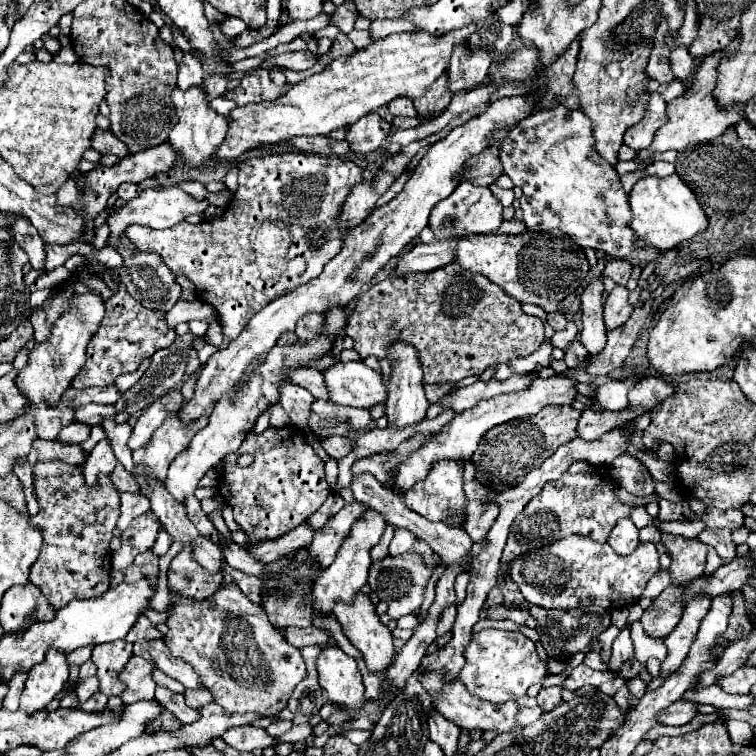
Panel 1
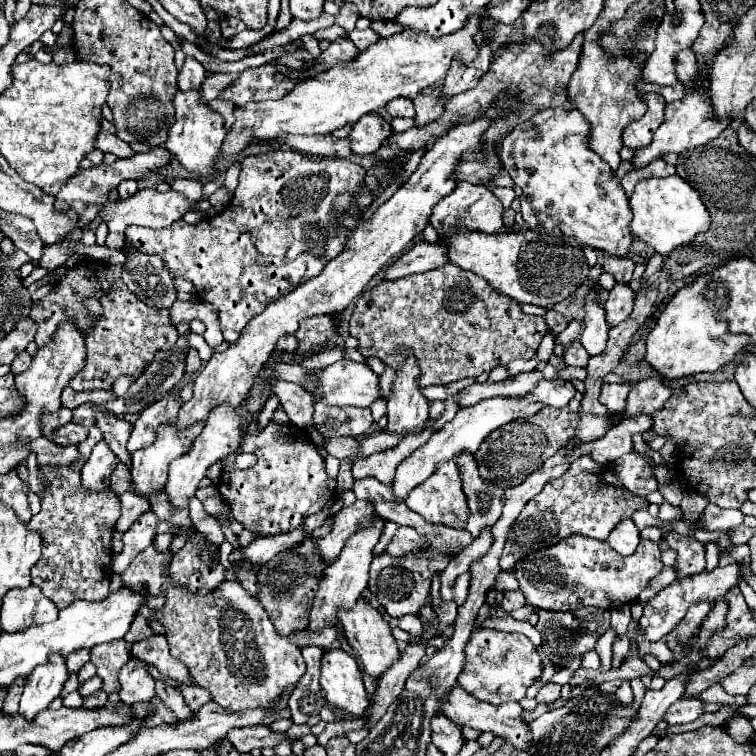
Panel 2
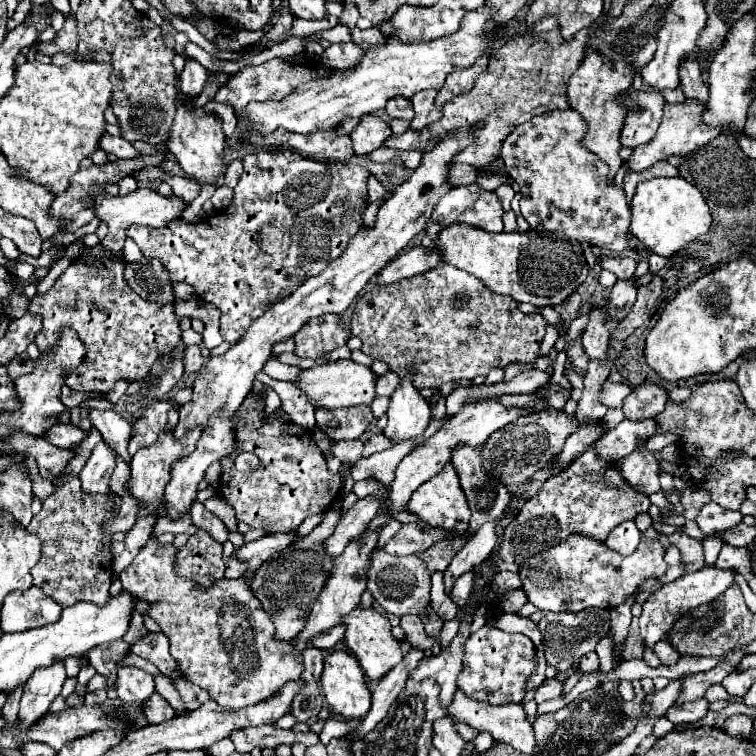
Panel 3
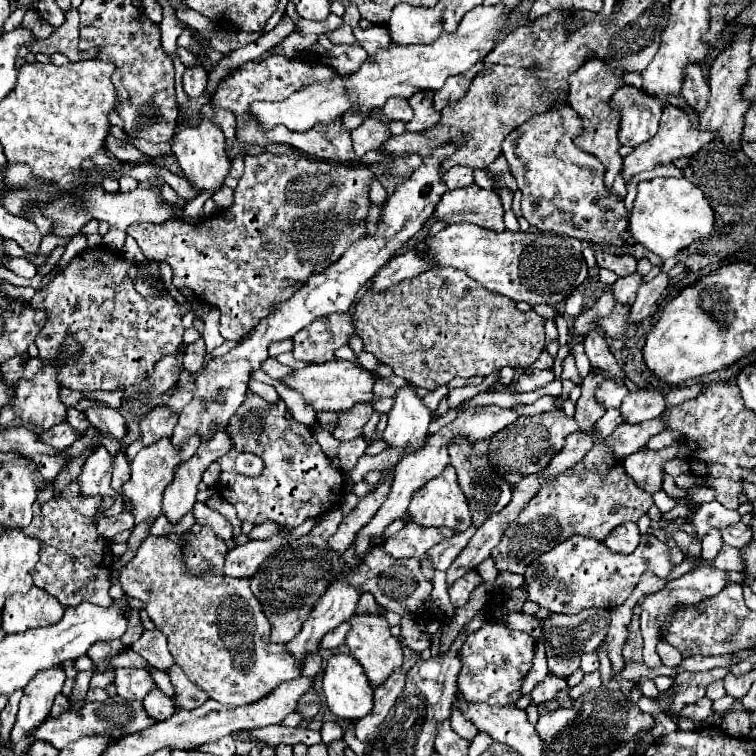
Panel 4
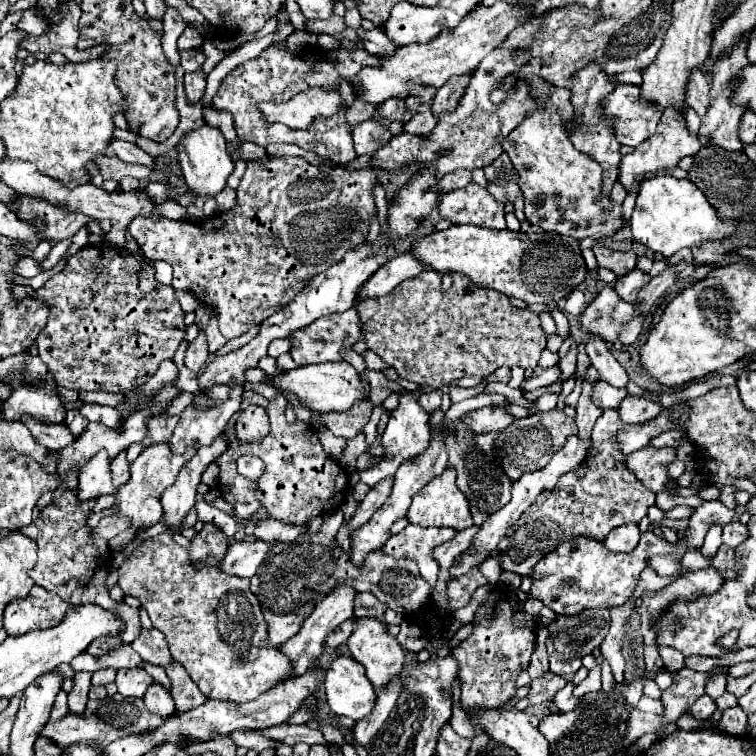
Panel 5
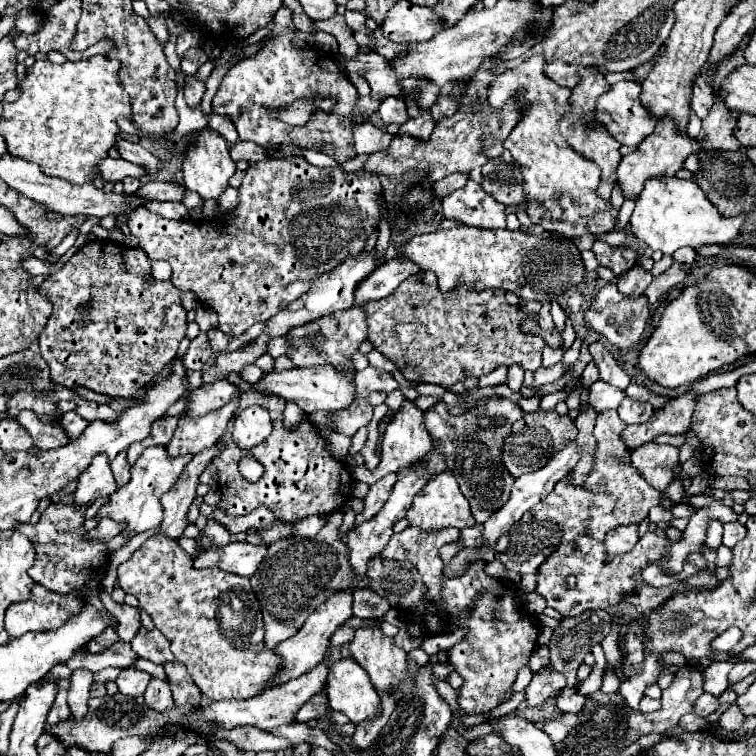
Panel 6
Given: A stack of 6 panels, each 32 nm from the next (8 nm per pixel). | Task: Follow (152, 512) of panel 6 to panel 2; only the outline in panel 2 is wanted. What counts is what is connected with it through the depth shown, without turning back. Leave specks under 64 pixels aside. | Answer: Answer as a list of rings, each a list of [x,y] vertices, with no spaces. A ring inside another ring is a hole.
[[[204,422],[192,424],[186,430],[178,430],[176,424],[162,424],[156,430],[156,440],[150,446],[146,446],[142,450],[136,450],[132,454],[132,482],[136,486],[136,494],[148,498],[152,492],[162,490],[164,484],[166,484],[166,478],[168,478],[170,462],[176,456],[182,456],[184,452],[188,452],[188,448],[192,446],[192,438],[196,438],[202,432],[202,428],[204,428]]]

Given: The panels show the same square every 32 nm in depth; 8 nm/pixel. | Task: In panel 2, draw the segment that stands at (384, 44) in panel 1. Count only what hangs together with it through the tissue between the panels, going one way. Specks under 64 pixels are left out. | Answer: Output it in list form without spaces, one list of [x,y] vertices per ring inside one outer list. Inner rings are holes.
[[[470,16],[464,28],[458,32],[432,38],[424,32],[400,32],[374,42],[370,48],[362,50],[348,64],[334,64],[330,70],[320,72],[304,82],[298,82],[284,98],[266,102],[248,102],[234,110],[236,122],[224,138],[220,156],[232,156],[242,152],[246,146],[266,140],[276,140],[288,134],[330,134],[360,116],[384,108],[390,100],[404,96],[414,100],[420,90],[436,84],[450,70],[452,58],[460,62],[470,62],[476,58],[478,48],[474,34],[480,26],[478,16]]]

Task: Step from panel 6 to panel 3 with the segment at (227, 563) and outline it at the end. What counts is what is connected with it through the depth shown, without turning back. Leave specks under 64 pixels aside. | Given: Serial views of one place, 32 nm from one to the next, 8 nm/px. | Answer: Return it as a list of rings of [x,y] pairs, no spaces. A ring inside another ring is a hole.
[[[296,532],[280,534],[280,536],[262,536],[250,544],[240,546],[238,550],[232,552],[228,566],[226,566],[226,577],[228,579],[238,579],[244,572],[254,572],[266,562],[270,556],[276,552],[288,548],[292,542],[298,540]]]

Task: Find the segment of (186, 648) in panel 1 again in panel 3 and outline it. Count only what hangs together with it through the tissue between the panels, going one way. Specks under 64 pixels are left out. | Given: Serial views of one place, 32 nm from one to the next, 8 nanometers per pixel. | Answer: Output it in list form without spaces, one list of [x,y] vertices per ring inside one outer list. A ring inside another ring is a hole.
[[[152,538],[138,552],[132,564],[120,574],[120,580],[122,580],[124,590],[132,592],[132,596],[162,598],[160,604],[154,604],[150,608],[150,618],[154,618],[160,624],[162,632],[168,636],[170,654],[180,662],[188,680],[208,690],[214,702],[230,710],[238,710],[238,708],[264,702],[272,698],[286,682],[300,680],[300,674],[304,672],[302,654],[294,650],[292,642],[282,642],[274,638],[274,624],[270,622],[270,616],[264,612],[258,598],[246,586],[246,582],[242,578],[238,580],[222,578],[212,588],[202,590],[196,584],[192,584],[192,580],[176,576],[174,554],[176,554],[176,548],[172,544],[160,546],[156,538]]]

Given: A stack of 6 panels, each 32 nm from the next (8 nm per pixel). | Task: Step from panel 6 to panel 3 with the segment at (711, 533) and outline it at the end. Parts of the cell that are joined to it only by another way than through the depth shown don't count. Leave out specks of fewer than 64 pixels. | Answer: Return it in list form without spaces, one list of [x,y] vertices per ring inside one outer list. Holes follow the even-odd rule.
[[[710,536],[706,538],[704,542],[704,558],[706,558],[706,566],[714,566],[716,564],[716,558],[718,558],[718,552],[722,548],[722,542],[718,536]]]

